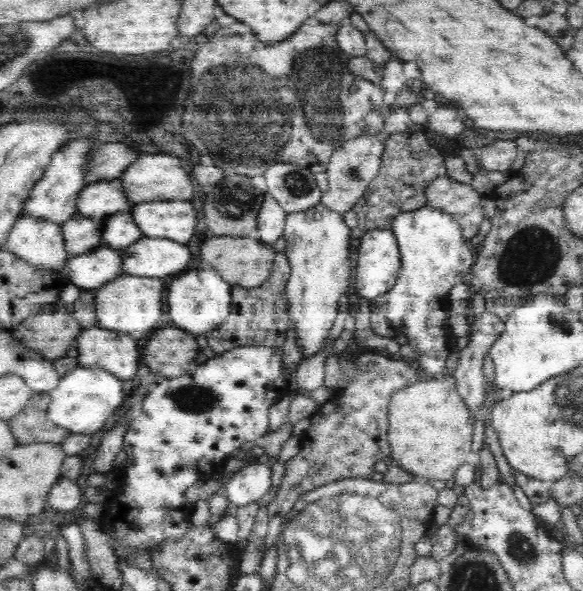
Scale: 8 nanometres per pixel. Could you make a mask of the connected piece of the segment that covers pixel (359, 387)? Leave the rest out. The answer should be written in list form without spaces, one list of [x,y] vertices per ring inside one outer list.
[[[371,351],[360,355],[355,363],[357,363],[359,372],[353,380],[347,383],[343,394],[333,395],[299,430],[300,450],[296,456],[286,461],[285,474],[279,485],[278,493],[266,507],[269,526],[263,543],[265,555],[270,547],[278,542],[285,525],[284,518],[302,494],[340,479],[370,478],[375,472],[374,465],[390,456],[388,411],[391,397],[396,391],[418,382],[422,378],[421,374],[414,361],[404,360],[398,356],[391,357],[385,352]]]

